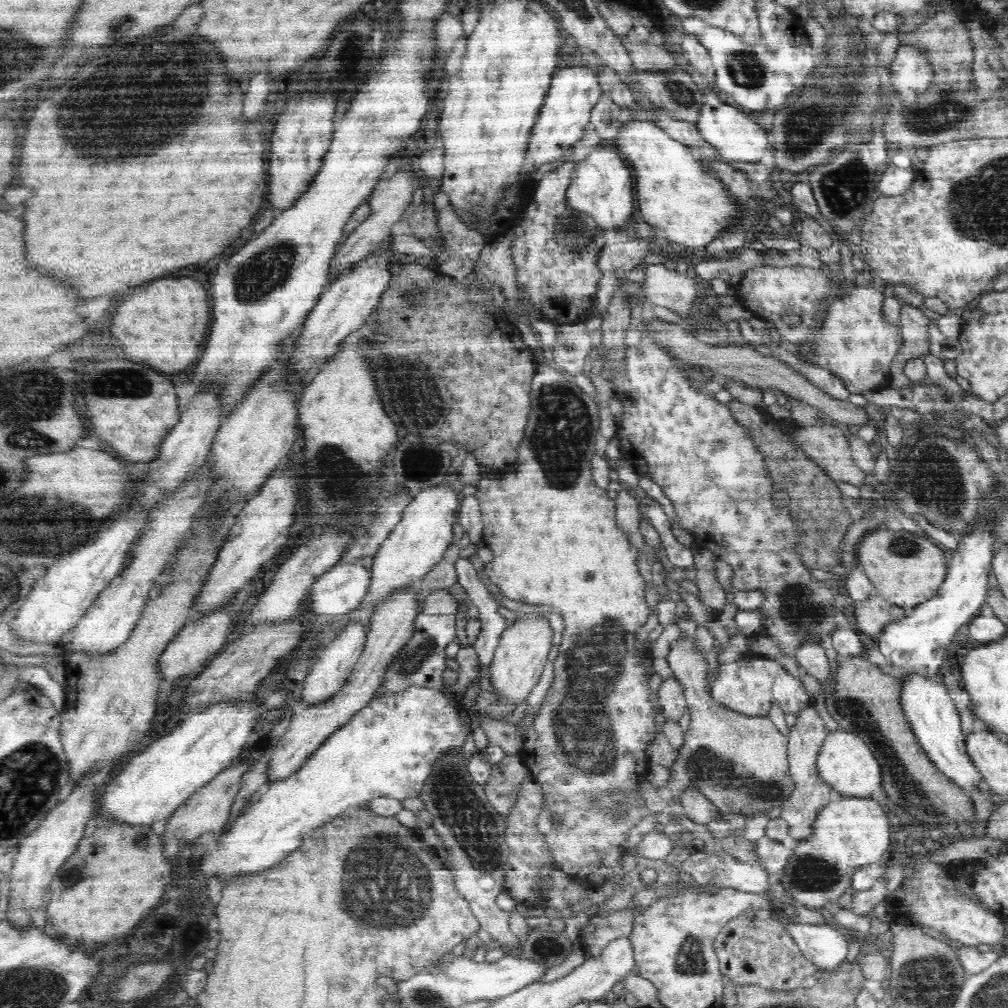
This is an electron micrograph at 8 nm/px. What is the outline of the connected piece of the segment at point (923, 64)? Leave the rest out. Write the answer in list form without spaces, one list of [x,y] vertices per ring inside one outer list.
[[[899,46],[896,50],[896,57],[890,63],[890,83],[894,87],[894,92],[898,94],[899,100],[904,106],[912,108],[914,104],[920,102],[920,94],[924,94],[924,90],[931,90],[935,82],[933,78],[932,66],[928,64],[928,58],[924,54],[920,54],[916,46]]]

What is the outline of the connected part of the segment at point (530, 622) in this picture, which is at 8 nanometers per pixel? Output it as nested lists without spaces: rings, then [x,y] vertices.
[[[528,613],[524,620],[516,622],[503,632],[489,664],[489,680],[499,700],[511,704],[514,708],[525,702],[528,694],[540,682],[553,636],[550,624],[546,624],[546,620],[536,618],[536,613]]]

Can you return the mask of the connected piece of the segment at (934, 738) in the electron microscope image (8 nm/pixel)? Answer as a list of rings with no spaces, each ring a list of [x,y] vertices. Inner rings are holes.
[[[912,674],[902,678],[900,690],[900,706],[904,716],[908,719],[910,728],[916,733],[924,752],[940,770],[940,773],[948,776],[958,786],[974,790],[974,788],[985,788],[984,778],[976,769],[976,765],[970,758],[965,747],[965,736],[961,729],[961,718],[956,705],[948,689],[927,675]]]

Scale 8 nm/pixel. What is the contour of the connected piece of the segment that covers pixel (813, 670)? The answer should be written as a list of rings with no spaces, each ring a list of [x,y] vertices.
[[[804,641],[796,650],[796,654],[792,655],[792,658],[798,661],[799,666],[802,666],[808,674],[815,676],[820,684],[831,681],[832,676],[824,650],[826,647],[822,641]]]

